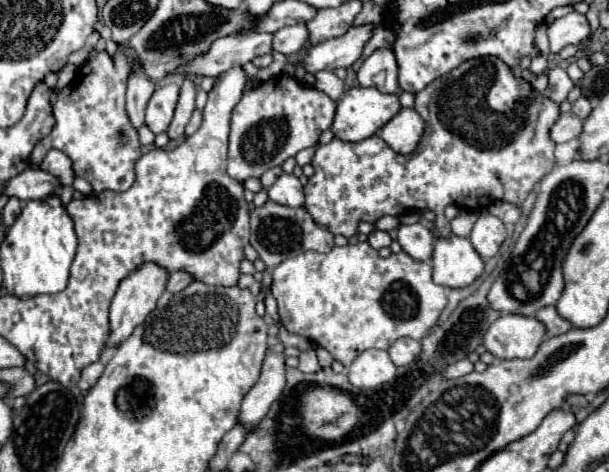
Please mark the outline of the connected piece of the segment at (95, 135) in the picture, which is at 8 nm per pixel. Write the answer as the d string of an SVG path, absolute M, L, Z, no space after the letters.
M105 50L99 56L95 56L93 60L87 60L77 70L71 84L59 92L59 96L53 104L55 126L45 138L41 138L41 142L37 142L37 146L33 148L33 154L29 156L29 162L33 168L39 168L43 156L51 148L57 148L57 150L65 150L65 154L73 162L75 174L85 178L93 186L93 192L103 192L103 190L125 192L135 182L133 168L141 156L141 144L139 144L137 130L133 130L133 124L129 122L129 116L125 114L125 88L127 88L127 76L131 74L131 64L121 54L121 50L116 53L119 53L119 60L111 60Z

